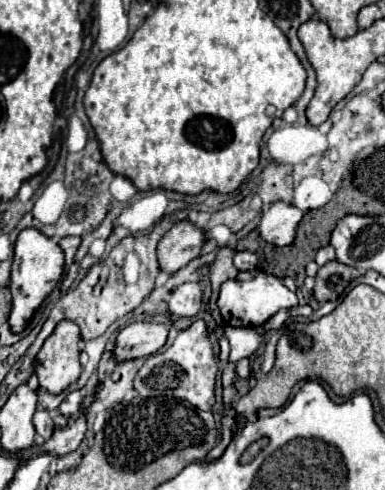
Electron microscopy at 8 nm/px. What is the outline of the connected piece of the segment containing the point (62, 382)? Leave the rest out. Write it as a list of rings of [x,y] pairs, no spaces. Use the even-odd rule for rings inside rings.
[[[61,321],[39,349],[35,375],[51,395],[59,395],[79,379],[79,341],[79,327],[73,321]]]

